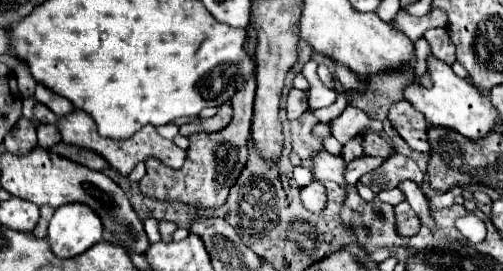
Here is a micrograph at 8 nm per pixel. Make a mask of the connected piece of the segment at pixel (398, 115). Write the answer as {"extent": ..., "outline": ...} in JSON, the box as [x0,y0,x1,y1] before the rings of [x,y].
{"extent":[388,101,430,153],"outline":[[[398,101],[390,105],[388,111],[388,119],[392,123],[392,127],[400,133],[400,137],[414,149],[420,153],[430,151],[430,145],[426,143],[426,131],[428,131],[428,123],[424,119],[422,113],[418,113],[408,101]]]}

